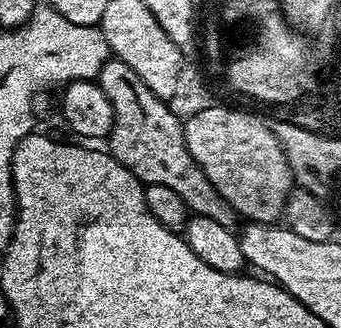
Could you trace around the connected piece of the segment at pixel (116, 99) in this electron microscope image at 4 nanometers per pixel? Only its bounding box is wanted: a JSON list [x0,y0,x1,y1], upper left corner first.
[98,56,238,227]

